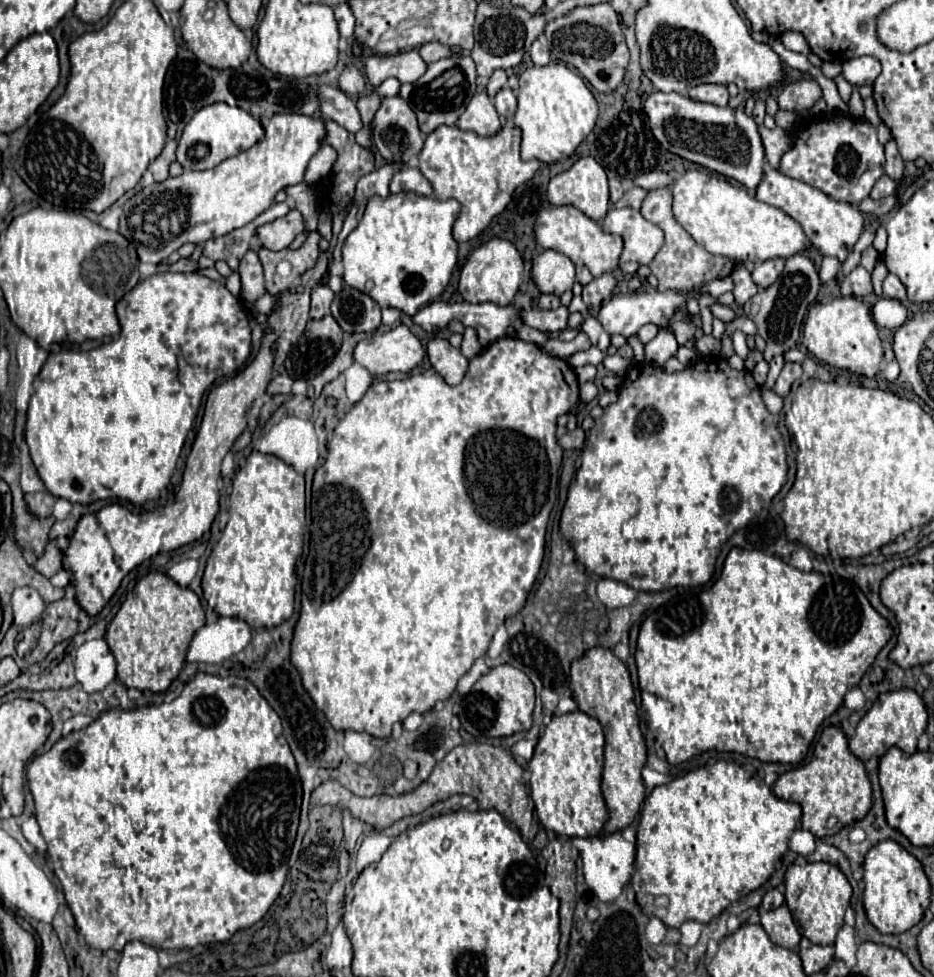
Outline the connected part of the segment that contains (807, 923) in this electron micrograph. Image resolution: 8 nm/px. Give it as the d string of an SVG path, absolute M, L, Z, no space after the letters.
M828 862L792 864L786 870L784 898L794 920L802 930L802 936L806 936L814 944L834 944L834 938L844 924L844 912L852 898L852 886L844 872L834 864Z

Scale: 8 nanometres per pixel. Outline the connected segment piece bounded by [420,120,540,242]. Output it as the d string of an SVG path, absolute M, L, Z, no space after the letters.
M506 120L494 136L478 136L456 126L438 126L438 130L428 134L420 152L420 172L432 182L438 198L456 198L462 204L454 224L454 238L458 242L476 238L506 208L512 192L534 176L538 166L538 160L524 162L520 158L520 130L512 120Z

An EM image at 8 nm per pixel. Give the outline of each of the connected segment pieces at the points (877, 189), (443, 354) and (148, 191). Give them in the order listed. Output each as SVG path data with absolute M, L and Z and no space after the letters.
M884 174L884 176L874 184L874 188L872 188L872 192L870 192L870 198L880 200L880 198L884 198L884 196L890 196L890 194L894 194L896 186L898 186L898 184Z
M434 338L428 342L428 358L438 374L446 380L446 384L456 386L462 382L468 370L468 358L460 352L460 348L450 346L444 338Z
M274 114L264 126L264 138L256 142L250 150L224 160L212 170L204 170L204 172L184 170L178 178L168 178L160 184L142 188L138 194L134 194L124 204L124 214L120 218L120 234L136 248L140 262L160 264L186 242L202 244L210 238L224 236L236 228L242 228L254 218L258 218L264 210L268 210L270 204L274 202L274 196L282 188L300 184L304 180L306 166L310 158L320 150L324 138L326 138L326 126L320 116Z

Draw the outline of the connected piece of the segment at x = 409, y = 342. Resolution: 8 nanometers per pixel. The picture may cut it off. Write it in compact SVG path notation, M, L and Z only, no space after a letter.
M404 324L358 342L354 350L354 360L368 368L370 374L408 372L422 366L424 356L422 342Z

